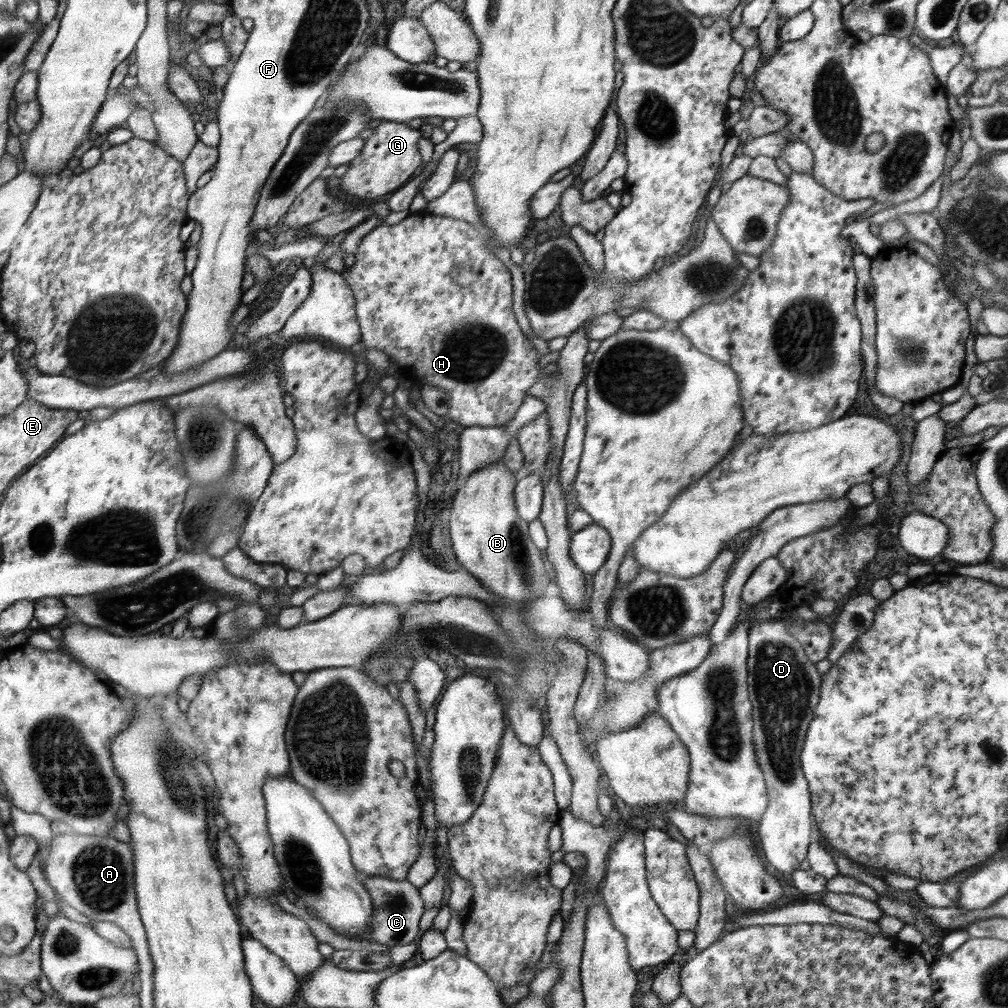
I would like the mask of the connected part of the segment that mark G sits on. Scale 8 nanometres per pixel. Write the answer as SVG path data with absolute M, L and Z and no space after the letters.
M382 121L374 127L374 133L364 139L364 147L358 157L348 162L348 170L340 177L342 194L350 200L356 200L354 204L361 205L362 200L393 193L423 165L418 149L418 140L422 137L420 129L412 128L408 123Z

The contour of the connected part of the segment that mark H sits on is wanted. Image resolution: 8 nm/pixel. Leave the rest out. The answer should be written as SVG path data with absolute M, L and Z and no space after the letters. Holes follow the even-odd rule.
M425 211L416 214L408 214L401 222L394 225L378 225L374 227L360 242L358 250L354 252L355 262L346 270L342 270L342 277L346 279L350 289L352 289L358 324L360 332L362 332L362 342L365 346L375 348L388 355L395 364L404 369L404 372L411 378L416 386L421 383L430 383L434 387L444 389L450 395L450 407L448 408L448 416L452 421L466 427L503 427L510 424L516 416L516 412L520 405L524 403L528 391L537 382L542 368L540 367L541 356L533 347L529 338L522 332L514 312L512 312L512 280L511 272L504 266L501 260L496 258L490 250L486 250L486 241L484 236L473 225L468 224L465 220L458 220L454 217L438 216L434 213L426 213ZM454 268L468 268L470 272L474 272L478 276L478 280L468 285L458 285L452 279L452 270Z

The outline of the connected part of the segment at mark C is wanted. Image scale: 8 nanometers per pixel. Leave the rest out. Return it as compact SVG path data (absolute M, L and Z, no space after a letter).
M362 876L362 879L364 887L370 893L374 906L372 926L370 926L370 932L364 936L364 939L372 939L386 944L388 948L416 942L422 933L422 930L419 928L419 922L422 914L425 912L422 900L419 898L419 888L407 881L368 876Z

